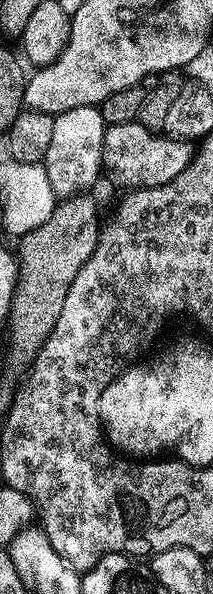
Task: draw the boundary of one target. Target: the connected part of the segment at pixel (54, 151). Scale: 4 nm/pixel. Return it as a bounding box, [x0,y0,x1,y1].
[44,107,106,199]

